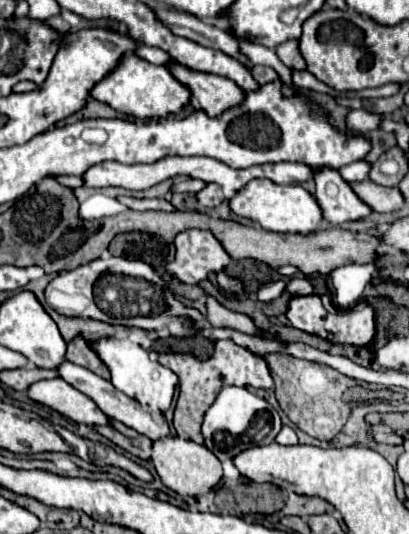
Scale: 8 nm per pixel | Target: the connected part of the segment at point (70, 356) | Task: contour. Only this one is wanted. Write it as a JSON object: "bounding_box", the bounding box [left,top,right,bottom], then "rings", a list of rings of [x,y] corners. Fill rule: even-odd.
{"bounding_box":[67,338,107,378],"rings":[[[75,338],[69,346],[67,346],[67,360],[73,362],[73,364],[81,364],[85,368],[91,368],[95,374],[107,378],[107,366],[95,356],[95,352],[91,352],[87,348],[85,342],[79,342],[79,338]],[[81,348],[81,350],[79,350]]]}

